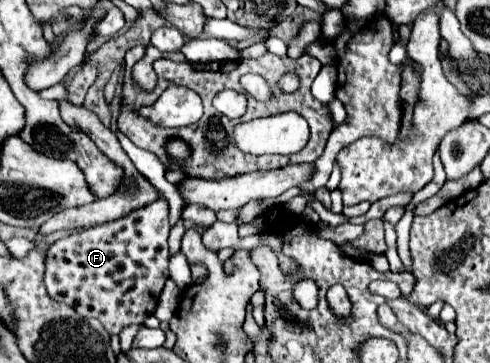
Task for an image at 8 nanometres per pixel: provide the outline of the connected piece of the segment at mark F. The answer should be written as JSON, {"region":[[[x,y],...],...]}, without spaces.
{"region":[[[158,198],[144,208],[136,208],[126,214],[122,220],[106,222],[84,232],[76,232],[72,236],[60,238],[48,250],[46,258],[46,274],[44,282],[50,298],[56,302],[72,306],[78,314],[86,318],[98,318],[108,334],[120,334],[122,328],[132,324],[144,324],[144,320],[154,312],[158,304],[158,296],[168,278],[168,200]]]}

